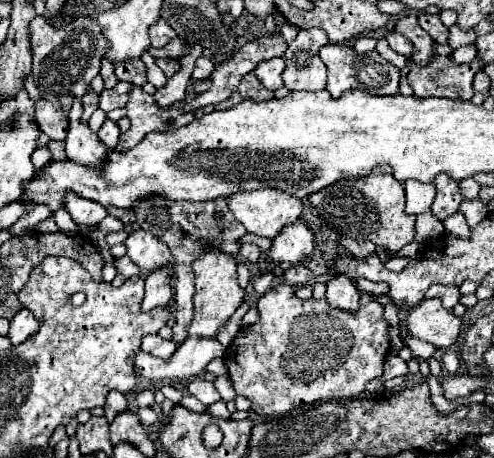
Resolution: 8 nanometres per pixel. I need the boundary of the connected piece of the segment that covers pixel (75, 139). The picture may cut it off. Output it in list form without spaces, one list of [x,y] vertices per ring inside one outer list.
[[[73,98],[73,106],[69,110],[69,130],[65,138],[67,158],[87,168],[101,168],[105,164],[107,146],[99,140],[99,136],[89,128],[87,122],[81,122],[81,116],[81,100]]]

